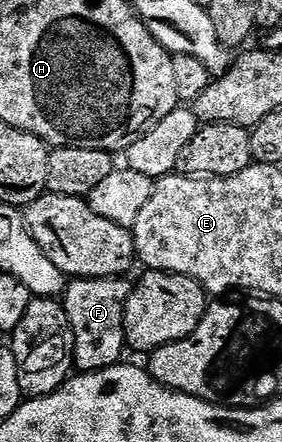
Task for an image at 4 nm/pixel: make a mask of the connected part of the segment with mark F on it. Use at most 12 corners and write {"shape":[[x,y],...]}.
{"shape":[[75,278],[64,305],[73,365],[103,370],[128,350],[131,279]]}

